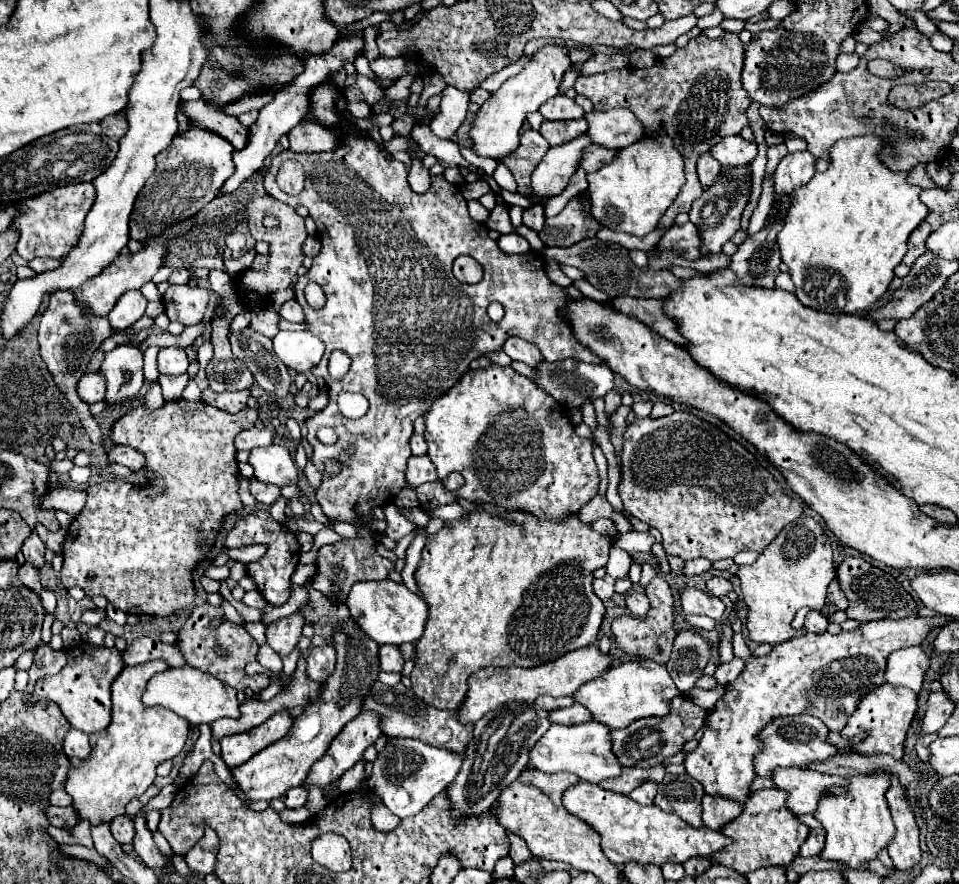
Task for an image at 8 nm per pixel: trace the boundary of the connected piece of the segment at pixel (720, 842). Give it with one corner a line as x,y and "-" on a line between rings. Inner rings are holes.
578,782
564,794
564,806
570,814
586,820
602,836
604,854
616,864
624,866
626,862
636,864
656,864
666,862
686,862
688,858
706,858
710,860
716,852
732,844
732,838
726,838
722,832
714,832
706,826
694,828
676,814
666,814
658,806
640,806
630,796
608,792
590,782

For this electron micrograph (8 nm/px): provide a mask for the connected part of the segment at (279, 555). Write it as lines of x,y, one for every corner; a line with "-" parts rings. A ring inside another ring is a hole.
256,510
256,512
250,512
250,514
244,514
236,524
234,528
228,530
226,534
226,540
224,540
224,546
228,548
242,548
242,546
250,546
250,544
262,544
266,546
266,554
256,560
256,562
250,562
246,566
246,574
250,578
254,578
256,582
256,588
258,592
264,596
264,600
270,604
270,606
282,606
288,602
290,598
290,592
292,592
292,582
290,582
290,576
294,574
296,566
298,566
298,556
300,556
300,546
298,546
298,540
296,540
296,534
290,532
288,526
284,524
262,524
266,520
272,520
270,512
266,510

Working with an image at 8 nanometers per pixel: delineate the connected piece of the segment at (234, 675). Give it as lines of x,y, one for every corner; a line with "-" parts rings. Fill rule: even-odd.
196,606
192,610
192,614
188,616
186,624
180,630
180,640
178,640
178,648
182,648
182,654
186,658
186,662
202,672
208,672
212,676
216,676
218,680
234,686
236,690
246,690
252,688
254,692
264,690
270,680
266,674
254,674
248,676
244,672
244,666
252,660
256,660
256,652
258,652
258,642
244,630
244,626
228,622
224,618
224,614
220,612
220,608
208,608
204,610
202,606

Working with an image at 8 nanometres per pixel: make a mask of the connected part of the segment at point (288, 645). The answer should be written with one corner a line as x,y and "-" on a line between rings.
294,612
286,618
280,618
272,624
268,624
266,644
272,650
276,650
280,654
280,658
284,658
296,648
300,636
302,636
302,626
304,626
304,618
300,612

